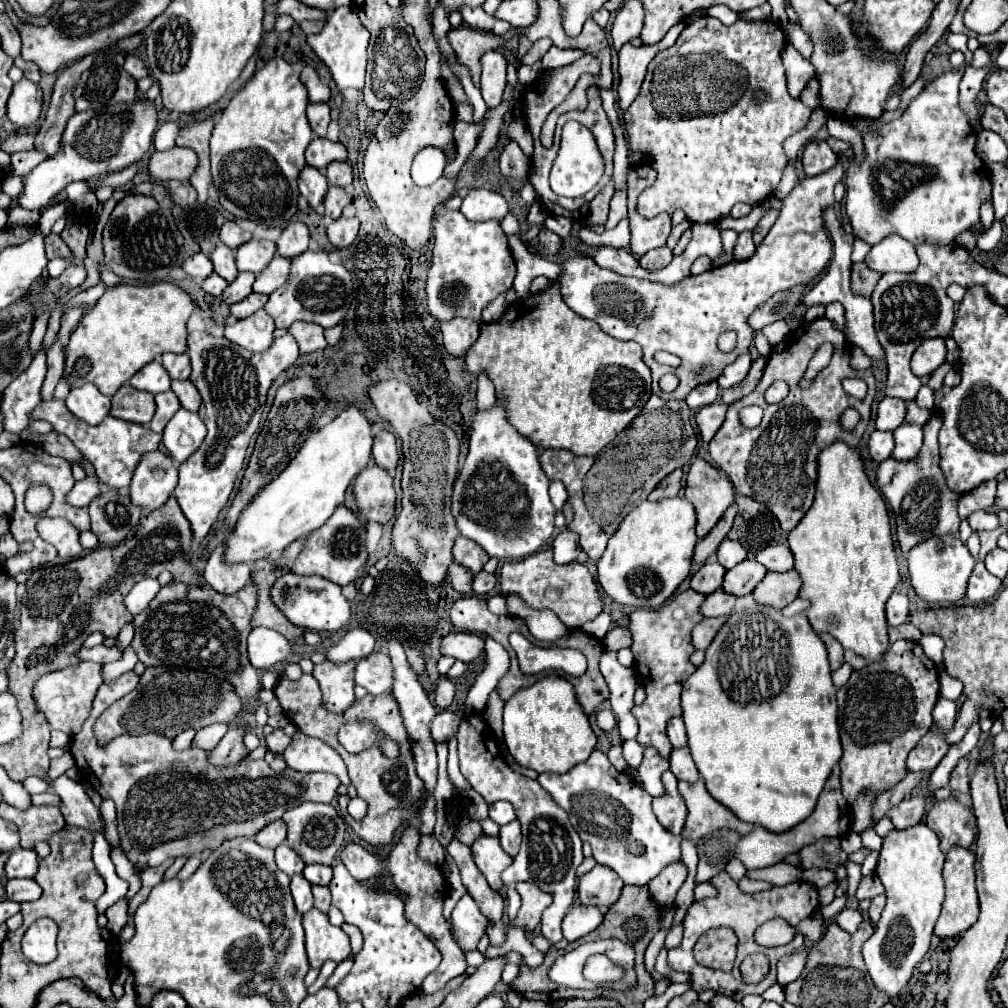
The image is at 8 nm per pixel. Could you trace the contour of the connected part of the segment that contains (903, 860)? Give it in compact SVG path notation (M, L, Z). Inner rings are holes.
M917 823L903 831L893 829L883 839L877 877L885 887L887 905L879 923L875 925L875 935L863 943L863 959L875 987L887 993L891 999L901 995L917 963L929 951L933 927L945 899L941 875L943 863L945 855L939 849L939 839L925 823Z

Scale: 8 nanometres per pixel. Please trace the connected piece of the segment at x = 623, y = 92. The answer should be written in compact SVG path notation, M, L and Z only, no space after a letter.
M677 23L673 29L669 29L669 33L655 45L641 45L641 47L633 47L631 43L627 43L625 47L621 47L619 51L619 85L617 85L617 95L619 95L619 107L625 111L633 99L639 95L639 87L645 79L647 73L647 65L651 63L651 59L671 47L679 33L683 31L685 23Z

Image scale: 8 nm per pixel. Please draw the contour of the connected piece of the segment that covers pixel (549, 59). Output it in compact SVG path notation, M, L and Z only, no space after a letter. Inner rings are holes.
M551 45L551 49L543 55L543 67L557 69L557 67L569 65L581 57L583 57L583 51L579 51L579 49L559 49L559 47Z

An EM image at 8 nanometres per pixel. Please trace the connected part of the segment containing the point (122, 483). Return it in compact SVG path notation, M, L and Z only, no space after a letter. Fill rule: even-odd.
M53 399L49 403L41 403L33 411L33 419L45 419L45 421L49 421L53 425L53 429L57 433L67 435L73 441L73 445L85 455L85 459L95 467L99 481L109 485L111 489L129 487L133 471L139 465L141 457L145 453L149 453L149 451L159 449L159 443L161 443L161 435L153 433L147 425L129 423L129 421L123 421L123 419L115 419L111 415L107 415L99 425L93 427L93 425L77 419L75 415L71 415L67 411L65 401L61 401L61 399Z

